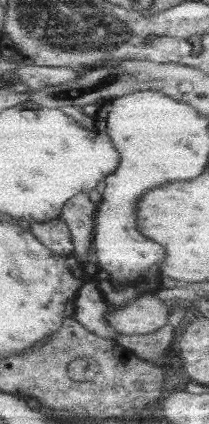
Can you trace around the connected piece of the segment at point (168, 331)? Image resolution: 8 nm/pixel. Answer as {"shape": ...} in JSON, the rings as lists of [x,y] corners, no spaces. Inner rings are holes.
{"shape":[[[168,323],[164,328],[150,334],[119,335],[117,341],[142,360],[165,363],[166,350],[172,344],[177,329],[179,328]]]}

